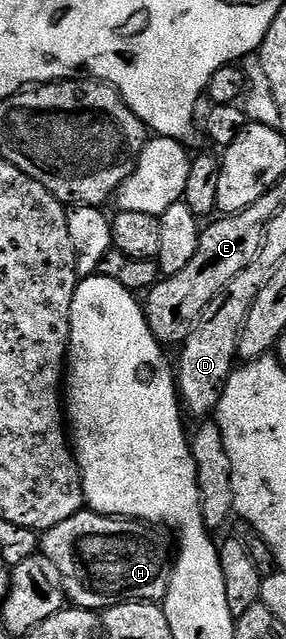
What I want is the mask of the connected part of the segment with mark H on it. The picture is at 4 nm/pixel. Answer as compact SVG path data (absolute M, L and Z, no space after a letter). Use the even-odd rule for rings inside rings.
M89 509L60 521L40 539L40 551L45 562L56 572L63 596L73 606L86 611L101 613L108 607L121 603L158 603L165 600L172 570L172 551L162 539L154 536L153 526L132 519L120 519L113 515L98 515Z

